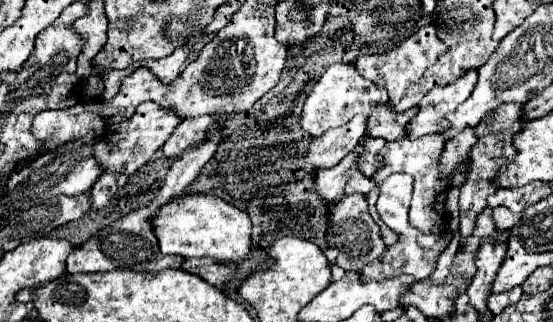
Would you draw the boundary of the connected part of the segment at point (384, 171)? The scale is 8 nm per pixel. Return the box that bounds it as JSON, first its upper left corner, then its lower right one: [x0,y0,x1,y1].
[366,134,448,246]

